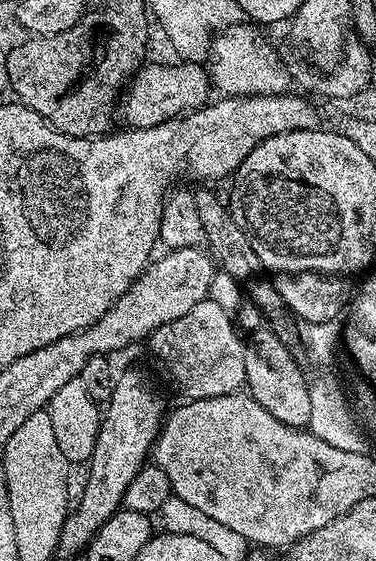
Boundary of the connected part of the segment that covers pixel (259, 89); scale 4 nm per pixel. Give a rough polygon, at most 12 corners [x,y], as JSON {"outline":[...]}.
{"outline":[[253,26],[215,34],[208,56],[222,97],[285,95],[290,75]]}

